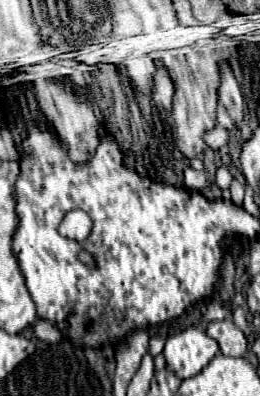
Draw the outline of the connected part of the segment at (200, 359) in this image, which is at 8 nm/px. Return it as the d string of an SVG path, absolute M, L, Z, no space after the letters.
M195 326L167 338L163 348L167 368L181 380L199 374L215 354L219 354L215 340Z

